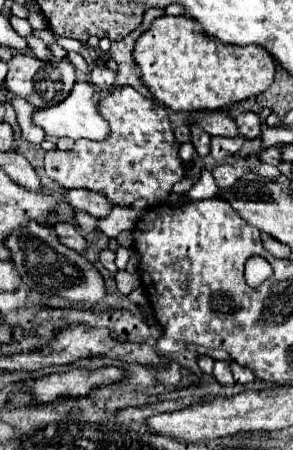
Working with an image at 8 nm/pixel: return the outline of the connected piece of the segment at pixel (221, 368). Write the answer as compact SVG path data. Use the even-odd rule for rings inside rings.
M215 361L215 367L213 367L213 377L221 383L221 385L233 385L233 375L231 375L231 369L225 361Z

